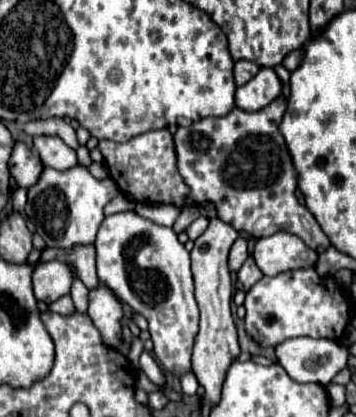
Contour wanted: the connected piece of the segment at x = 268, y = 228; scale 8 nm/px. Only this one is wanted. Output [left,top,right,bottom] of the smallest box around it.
[173,95,331,253]

